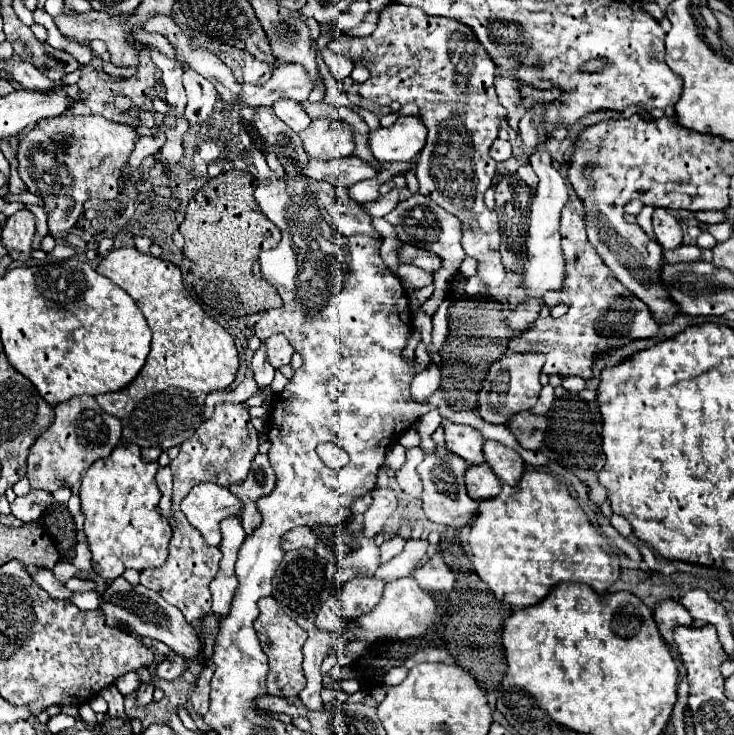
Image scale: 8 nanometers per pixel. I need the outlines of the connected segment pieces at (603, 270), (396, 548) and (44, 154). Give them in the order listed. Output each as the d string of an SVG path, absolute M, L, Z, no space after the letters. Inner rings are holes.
M564 207L562 217L560 217L560 235L562 235L562 251L564 251L564 261L566 261L564 287L562 289L568 293L568 299L570 299L568 313L562 315L560 319L553 319L552 316L549 316L548 319L534 321L528 331L524 331L520 335L514 335L508 341L508 349L518 351L518 353L524 353L524 351L540 351L540 353L544 353L546 355L546 367L542 371L548 373L548 375L564 375L564 377L578 375L578 377L590 379L592 377L594 353L604 353L604 351L610 351L614 347L622 347L628 341L638 339L638 337L654 337L658 333L658 325L656 325L650 309L630 289L626 289L612 275L612 271L604 265L600 255L596 255L596 249L586 239L586 223L584 223L584 217L582 217L582 213L578 209ZM584 255L596 255L596 275L592 271L590 261Z
M392 537L392 539L388 539L388 541L384 541L382 545L380 545L380 557L382 557L382 561L386 563L386 561L390 561L392 557L396 557L398 553L402 553L402 549L404 549L404 539L402 537Z
M60 115L44 119L18 137L18 173L22 181L32 193L52 191L42 193L42 199L44 209L48 211L50 235L56 239L62 239L74 229L84 201L114 199L118 195L120 181L128 169L128 159L140 139L134 127L112 123L100 115ZM64 143L68 143L68 147L62 147Z

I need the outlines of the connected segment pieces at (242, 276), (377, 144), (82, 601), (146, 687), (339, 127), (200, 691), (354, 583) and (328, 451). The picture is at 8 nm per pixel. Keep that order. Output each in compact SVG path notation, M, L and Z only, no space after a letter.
M238 169L208 179L190 199L186 219L180 225L180 233L186 241L184 255L190 261L190 271L194 275L194 293L204 305L218 309L228 317L264 313L282 305L278 291L260 275L258 255L280 243L280 229L256 207L256 183L258 181L250 171Z
M420 115L398 117L392 127L370 131L370 151L380 163L410 163L422 151L426 133Z
M88 591L88 593L74 593L74 597L70 599L80 611L92 611L100 607L100 595L96 591Z
M142 683L138 687L138 697L136 697L136 707L146 707L148 703L152 703L152 689L154 685L152 683Z
M314 119L304 131L300 131L304 151L320 159L344 159L352 155L352 127L336 119Z
M210 663L210 665L200 673L200 677L198 677L198 681L196 681L196 687L194 687L192 695L190 695L192 707L194 707L194 711L196 711L198 715L204 715L204 713L208 711L208 707L210 707L210 679L212 679L212 675L214 675L214 665Z
M356 577L342 587L342 611L348 621L372 611L382 599L384 581L378 577Z
M322 443L316 451L318 451L320 459L330 469L340 469L340 467L344 467L348 463L348 453L344 449L340 449L338 445L334 445L334 443Z

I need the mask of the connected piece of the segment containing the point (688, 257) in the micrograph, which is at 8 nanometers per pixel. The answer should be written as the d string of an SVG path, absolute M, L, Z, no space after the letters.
M680 245L676 249L664 251L664 259L668 263L692 263L700 259L700 247L698 245Z

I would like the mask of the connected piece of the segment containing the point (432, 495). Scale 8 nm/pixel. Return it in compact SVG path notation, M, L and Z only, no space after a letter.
M438 445L434 453L428 453L424 461L418 465L418 475L424 483L424 495L422 495L422 507L424 513L428 515L430 521L442 523L448 527L464 527L464 523L470 523L472 515L476 513L478 501L474 501L464 485L464 471L466 471L466 461L452 453L448 445Z

